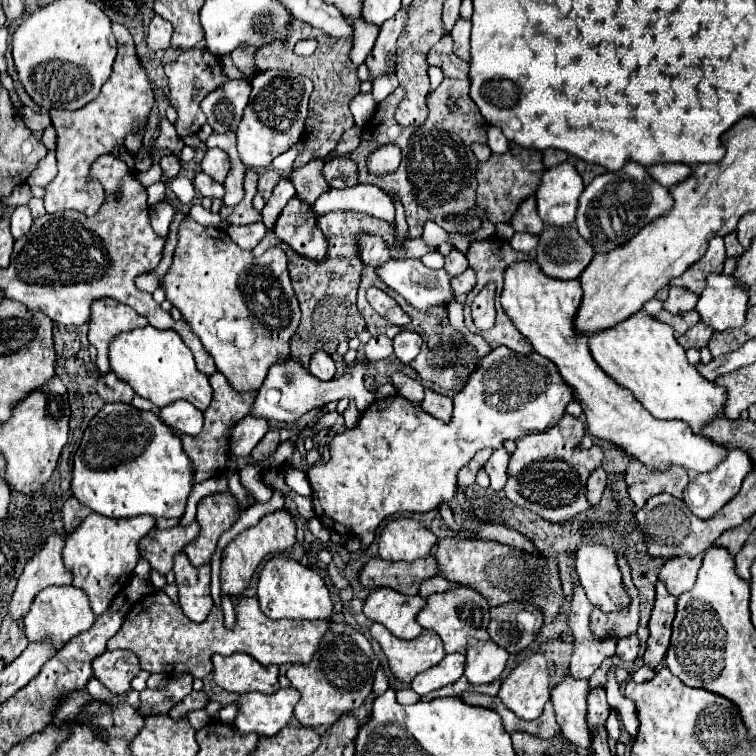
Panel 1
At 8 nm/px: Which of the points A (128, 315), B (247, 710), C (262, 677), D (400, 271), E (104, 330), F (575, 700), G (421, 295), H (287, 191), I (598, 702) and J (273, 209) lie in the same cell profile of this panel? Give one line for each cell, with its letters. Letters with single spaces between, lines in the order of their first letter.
A E
B
C
D G
F
H J
I

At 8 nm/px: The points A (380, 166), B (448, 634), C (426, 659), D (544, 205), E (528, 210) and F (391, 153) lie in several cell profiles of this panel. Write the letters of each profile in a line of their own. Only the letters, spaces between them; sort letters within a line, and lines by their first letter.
A F
B
C
D
E

